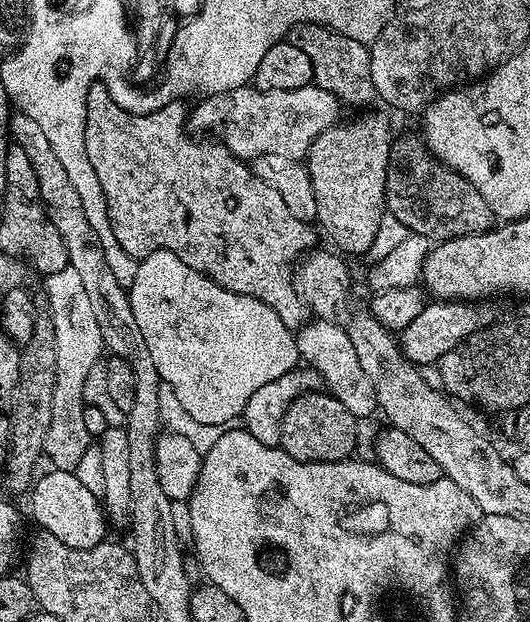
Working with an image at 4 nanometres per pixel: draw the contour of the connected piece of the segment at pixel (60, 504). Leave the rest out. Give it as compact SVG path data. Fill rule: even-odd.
M48 469L42 475L30 488L35 526L58 537L58 541L62 541L62 545L70 545L70 549L94 549L94 545L105 542L106 511L98 496L86 489L71 471Z

